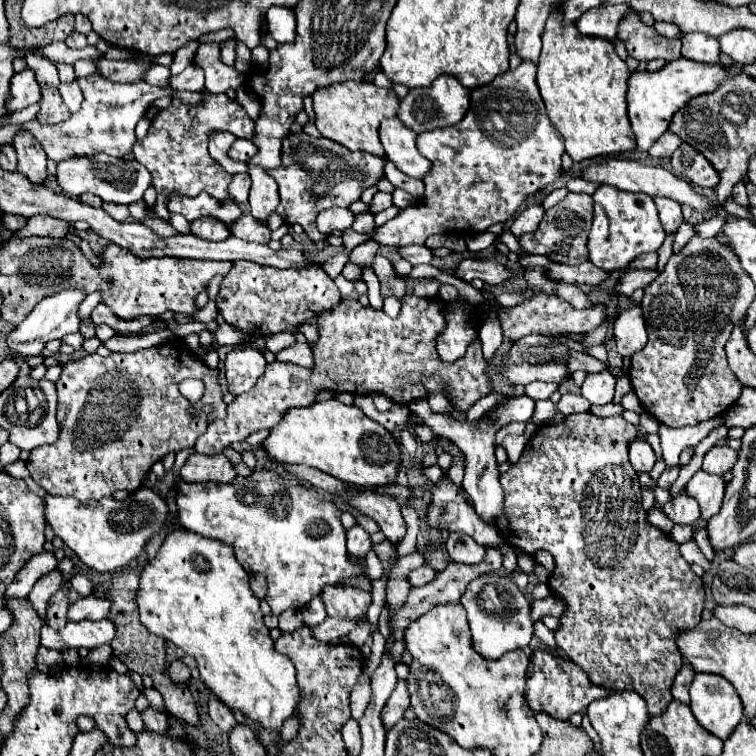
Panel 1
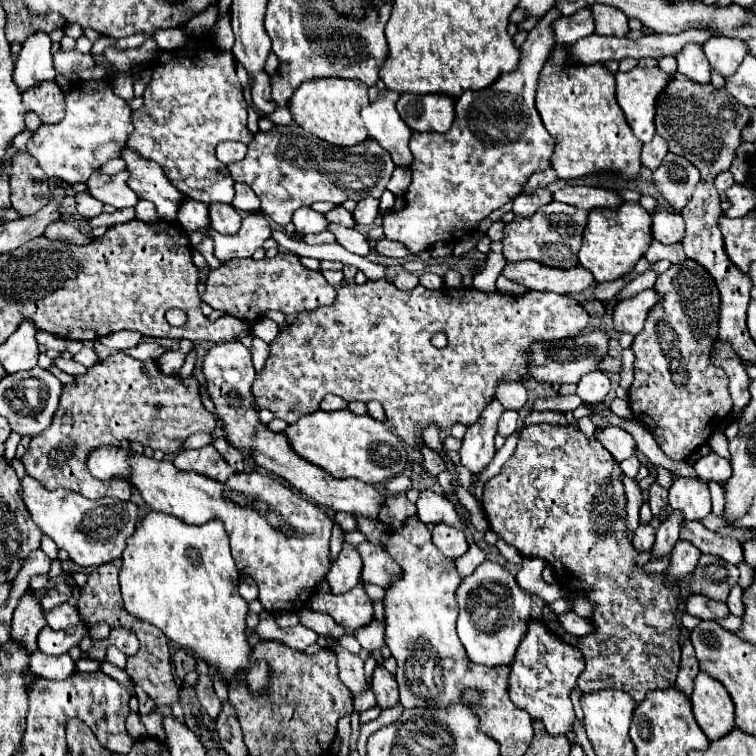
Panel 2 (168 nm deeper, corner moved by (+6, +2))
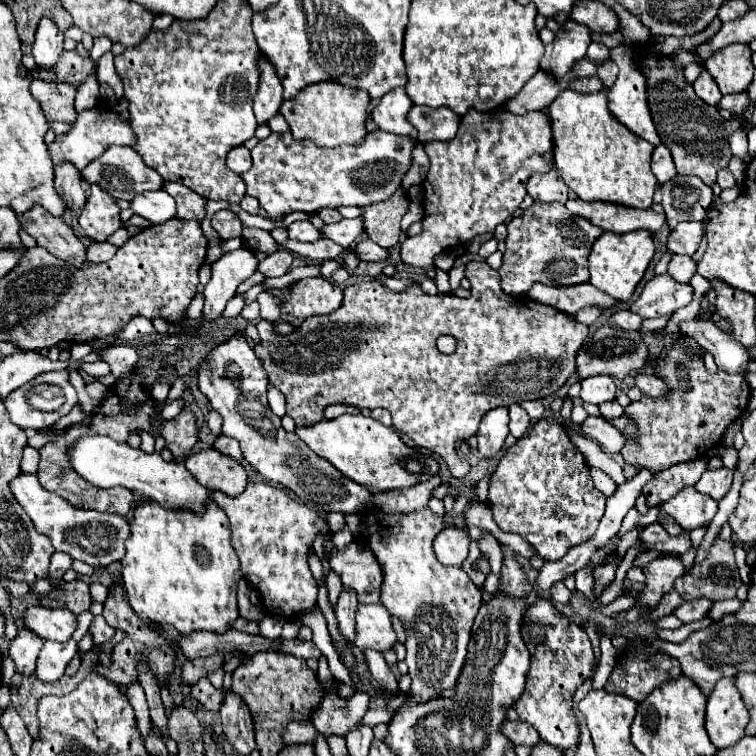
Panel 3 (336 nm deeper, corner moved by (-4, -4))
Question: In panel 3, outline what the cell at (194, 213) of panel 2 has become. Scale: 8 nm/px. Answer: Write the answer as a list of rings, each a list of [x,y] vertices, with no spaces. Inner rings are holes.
[[[164,182],[162,188],[176,200],[176,204],[178,204],[178,218],[198,220],[198,222],[204,220],[204,214],[206,214],[204,204],[206,204],[206,200],[202,196],[198,196],[192,190],[188,190],[180,182]]]

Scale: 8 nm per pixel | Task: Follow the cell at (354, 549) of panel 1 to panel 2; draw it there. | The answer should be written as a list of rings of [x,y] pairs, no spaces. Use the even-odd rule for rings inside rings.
[[[346,542],[326,576],[326,580],[332,586],[332,594],[354,588],[360,582],[360,576],[362,576],[362,558],[360,558],[356,546]]]

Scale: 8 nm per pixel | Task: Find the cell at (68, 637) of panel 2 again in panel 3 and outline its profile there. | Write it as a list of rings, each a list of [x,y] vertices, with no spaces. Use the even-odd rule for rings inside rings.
[[[74,640],[68,642],[44,642],[40,656],[38,656],[38,664],[36,664],[36,672],[34,676],[42,682],[56,682],[62,678],[64,668],[68,666],[68,662],[78,654],[78,644]]]

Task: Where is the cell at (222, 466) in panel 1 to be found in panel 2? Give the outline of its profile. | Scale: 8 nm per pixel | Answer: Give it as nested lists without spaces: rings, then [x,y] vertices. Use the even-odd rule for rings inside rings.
[[[204,446],[198,450],[182,450],[174,458],[174,466],[178,470],[198,472],[198,474],[208,476],[218,482],[224,482],[234,472],[214,446]]]

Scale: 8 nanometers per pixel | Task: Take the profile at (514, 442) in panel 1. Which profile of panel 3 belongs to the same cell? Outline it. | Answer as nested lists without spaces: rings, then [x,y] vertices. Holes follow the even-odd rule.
[[[512,404],[508,410],[510,410],[510,434],[514,438],[522,438],[528,432],[532,420],[520,404]]]

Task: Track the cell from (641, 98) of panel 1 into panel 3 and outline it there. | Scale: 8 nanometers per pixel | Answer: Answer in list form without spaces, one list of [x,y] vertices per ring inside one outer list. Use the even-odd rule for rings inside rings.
[[[612,48],[612,50],[610,50],[610,58],[612,58],[612,60],[618,64],[618,68],[620,68],[616,82],[608,88],[608,110],[610,110],[610,114],[612,114],[620,124],[624,124],[630,132],[634,132],[636,136],[640,136],[640,138],[648,140],[650,144],[658,146],[658,144],[660,144],[660,138],[658,138],[656,128],[654,128],[654,122],[652,122],[652,118],[650,118],[650,114],[648,114],[644,76],[642,76],[640,70],[634,66],[630,52],[624,54],[624,52],[618,52],[618,48]]]

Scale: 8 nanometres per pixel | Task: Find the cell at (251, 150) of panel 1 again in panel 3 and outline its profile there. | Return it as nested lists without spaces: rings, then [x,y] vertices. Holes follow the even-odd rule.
[[[236,146],[228,152],[228,168],[234,170],[236,174],[248,172],[250,166],[252,166],[252,158],[250,158],[250,150],[246,146]]]

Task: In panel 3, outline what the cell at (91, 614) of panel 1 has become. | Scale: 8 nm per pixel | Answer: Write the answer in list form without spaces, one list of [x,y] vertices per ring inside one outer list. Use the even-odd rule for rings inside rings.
[[[32,606],[24,612],[24,628],[32,630],[44,640],[66,642],[76,630],[76,618],[70,610],[50,610],[42,606]]]

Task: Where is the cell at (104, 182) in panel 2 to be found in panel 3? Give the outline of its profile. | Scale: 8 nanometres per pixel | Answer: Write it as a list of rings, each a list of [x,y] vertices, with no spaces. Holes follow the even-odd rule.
[[[156,190],[152,194],[136,196],[132,200],[132,210],[150,224],[164,224],[176,216],[176,202],[164,190]]]

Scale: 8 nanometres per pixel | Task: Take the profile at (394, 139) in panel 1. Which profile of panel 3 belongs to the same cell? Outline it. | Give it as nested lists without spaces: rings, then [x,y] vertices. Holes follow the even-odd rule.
[[[396,88],[382,96],[378,106],[372,110],[372,118],[378,124],[378,128],[384,132],[396,132],[400,136],[416,138],[414,126],[410,126],[410,122],[406,120],[410,108],[412,108],[412,100],[408,98],[406,90]]]

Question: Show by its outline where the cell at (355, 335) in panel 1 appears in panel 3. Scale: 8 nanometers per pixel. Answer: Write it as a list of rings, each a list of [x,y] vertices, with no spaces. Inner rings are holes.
[[[468,262],[468,264],[470,264],[470,282],[472,282],[472,290],[470,290],[468,298],[458,298],[458,296],[448,296],[448,294],[428,296],[428,294],[424,294],[420,290],[418,284],[412,284],[404,292],[394,292],[394,290],[384,288],[378,280],[368,280],[368,282],[358,282],[358,284],[348,286],[346,292],[344,292],[344,302],[336,312],[330,312],[330,314],[324,314],[324,316],[310,316],[292,334],[282,336],[282,334],[278,334],[274,330],[272,322],[260,320],[256,324],[258,334],[260,334],[260,342],[254,346],[254,352],[256,352],[256,358],[262,362],[270,384],[276,386],[286,396],[286,414],[292,416],[292,420],[298,426],[312,426],[312,424],[316,424],[316,422],[320,422],[324,418],[324,408],[330,406],[330,404],[336,404],[336,402],[350,404],[350,406],[356,406],[356,408],[368,408],[368,410],[386,408],[392,414],[392,426],[396,430],[404,432],[416,446],[422,446],[422,448],[428,448],[428,450],[440,454],[446,460],[446,464],[450,468],[450,474],[454,478],[464,478],[470,472],[470,464],[468,464],[468,460],[464,460],[464,458],[460,458],[456,454],[456,442],[462,442],[462,440],[468,440],[470,436],[474,436],[482,416],[492,408],[510,406],[514,402],[520,404],[524,400],[542,400],[542,398],[548,398],[550,394],[554,394],[568,380],[568,376],[576,372],[576,354],[582,348],[584,338],[588,336],[588,326],[576,326],[576,322],[568,322],[566,312],[558,312],[558,310],[554,310],[550,306],[532,302],[528,296],[504,294],[500,290],[498,272],[492,270],[486,262]],[[444,334],[454,336],[456,342],[458,342],[456,350],[452,354],[442,354],[436,348],[436,338],[444,336]]]

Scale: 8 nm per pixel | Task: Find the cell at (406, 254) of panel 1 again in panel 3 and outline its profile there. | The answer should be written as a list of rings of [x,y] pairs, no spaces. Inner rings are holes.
[[[366,238],[366,240],[358,242],[358,246],[356,246],[356,258],[362,260],[362,262],[382,262],[382,260],[388,258],[388,250],[376,246],[376,242],[372,242],[372,240]]]

